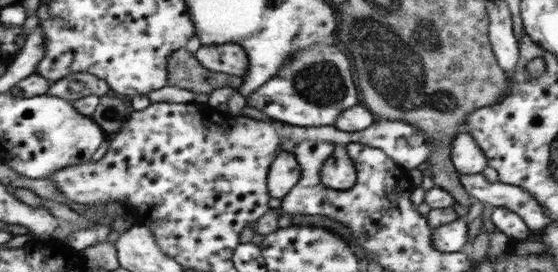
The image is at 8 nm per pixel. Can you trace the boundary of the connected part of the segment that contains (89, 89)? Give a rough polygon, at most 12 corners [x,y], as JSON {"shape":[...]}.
{"shape":[[72,73],[51,83],[48,95],[67,101],[94,95],[110,87],[90,73]]}

